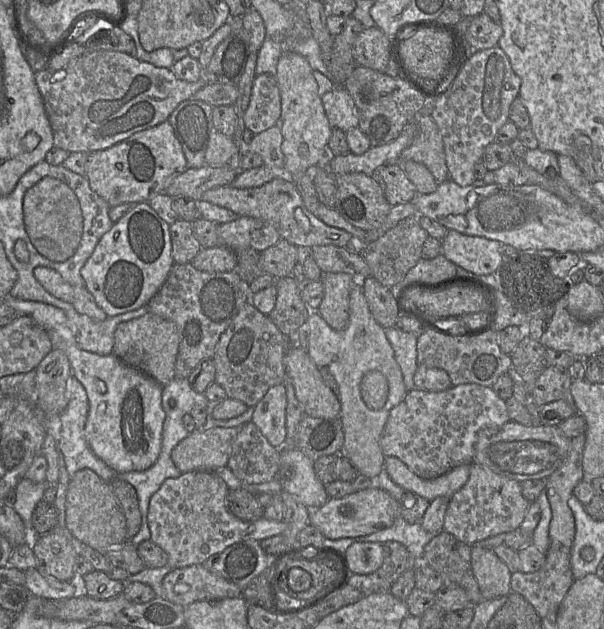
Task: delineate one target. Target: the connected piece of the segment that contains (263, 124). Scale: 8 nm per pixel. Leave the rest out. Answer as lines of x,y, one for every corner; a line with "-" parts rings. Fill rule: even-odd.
269,73
256,75
243,115
245,128
256,135
276,125
280,117
281,97
276,77

